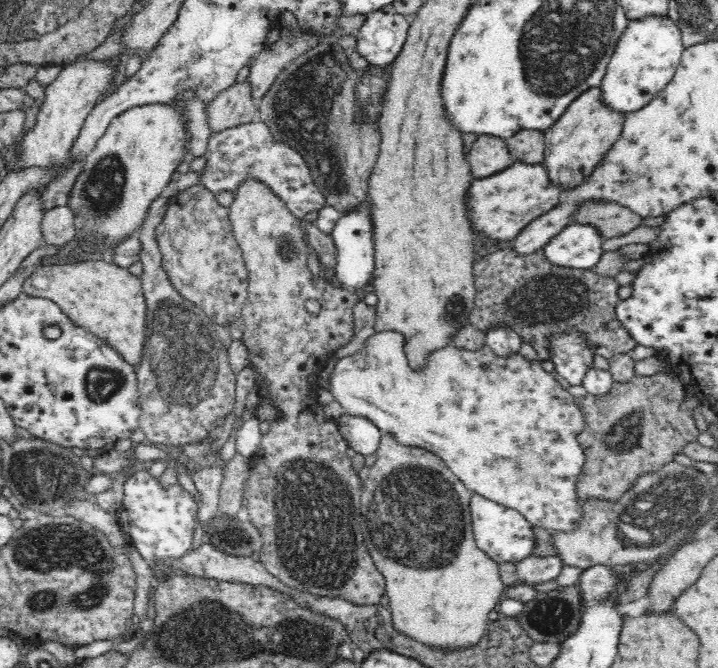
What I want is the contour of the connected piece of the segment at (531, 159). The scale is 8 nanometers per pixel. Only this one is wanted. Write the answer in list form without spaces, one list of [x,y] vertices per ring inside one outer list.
[[[522,129],[514,136],[505,138],[514,160],[526,163],[543,163],[545,138],[543,130]]]

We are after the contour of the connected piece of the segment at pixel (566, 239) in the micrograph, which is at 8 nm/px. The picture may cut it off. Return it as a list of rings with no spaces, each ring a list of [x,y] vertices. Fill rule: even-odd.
[[[573,222],[544,246],[544,253],[556,265],[592,269],[598,264],[602,247],[601,230],[590,223]]]

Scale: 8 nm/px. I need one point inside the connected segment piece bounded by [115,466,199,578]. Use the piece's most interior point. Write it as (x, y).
(160, 521)

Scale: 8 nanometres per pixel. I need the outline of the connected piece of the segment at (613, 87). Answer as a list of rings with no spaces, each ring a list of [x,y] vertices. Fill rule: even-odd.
[[[644,13],[631,18],[618,39],[600,84],[602,98],[624,114],[644,106],[673,77],[684,49],[682,32],[668,13]]]

